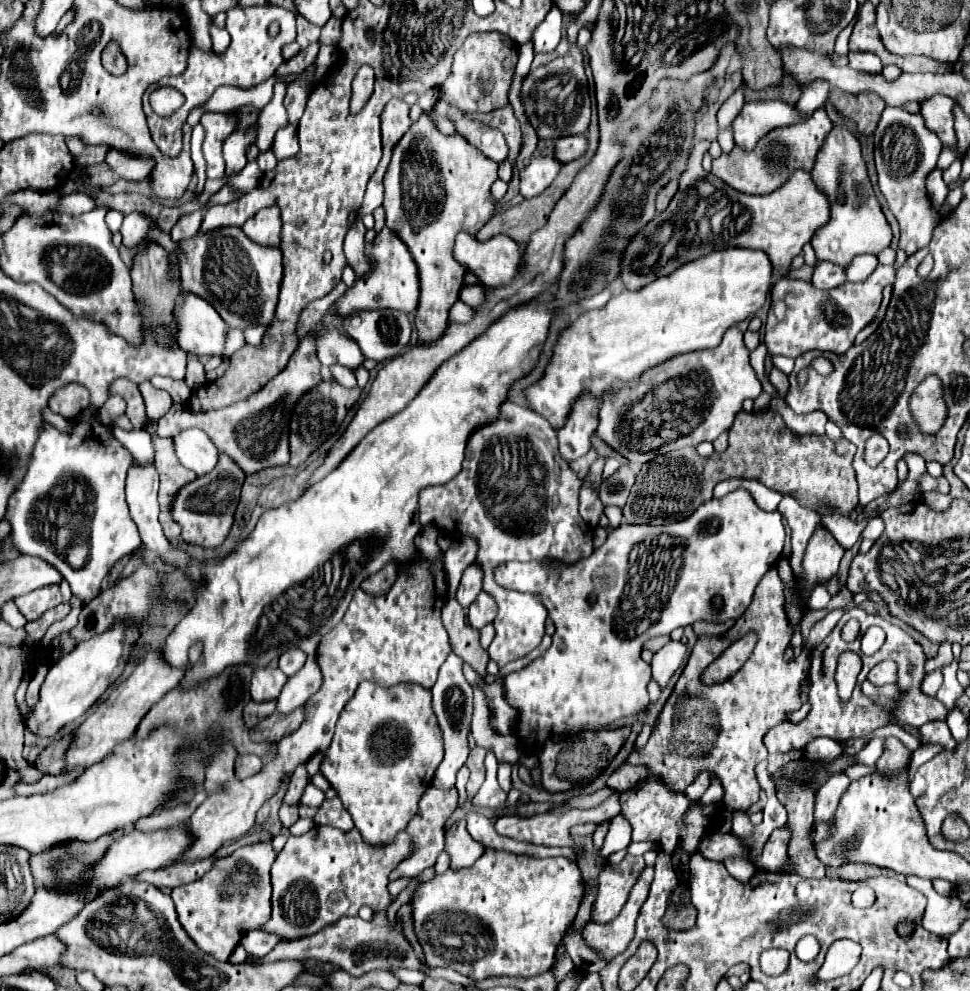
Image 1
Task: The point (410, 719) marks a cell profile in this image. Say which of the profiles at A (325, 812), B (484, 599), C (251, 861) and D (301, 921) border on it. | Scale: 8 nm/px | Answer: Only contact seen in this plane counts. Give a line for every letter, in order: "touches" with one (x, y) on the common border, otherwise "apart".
A: touches (346, 810)
B: apart
C: apart
D: touches (372, 846)

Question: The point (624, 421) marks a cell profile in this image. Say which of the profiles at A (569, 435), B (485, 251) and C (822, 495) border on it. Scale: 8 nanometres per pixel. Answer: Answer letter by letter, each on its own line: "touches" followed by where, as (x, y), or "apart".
A: touches (597, 418)
B: apart
C: touches (666, 454)

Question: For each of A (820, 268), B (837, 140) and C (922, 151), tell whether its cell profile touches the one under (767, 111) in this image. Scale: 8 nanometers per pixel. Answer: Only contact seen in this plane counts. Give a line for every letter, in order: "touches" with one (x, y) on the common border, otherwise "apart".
A: apart
B: apart
C: apart

